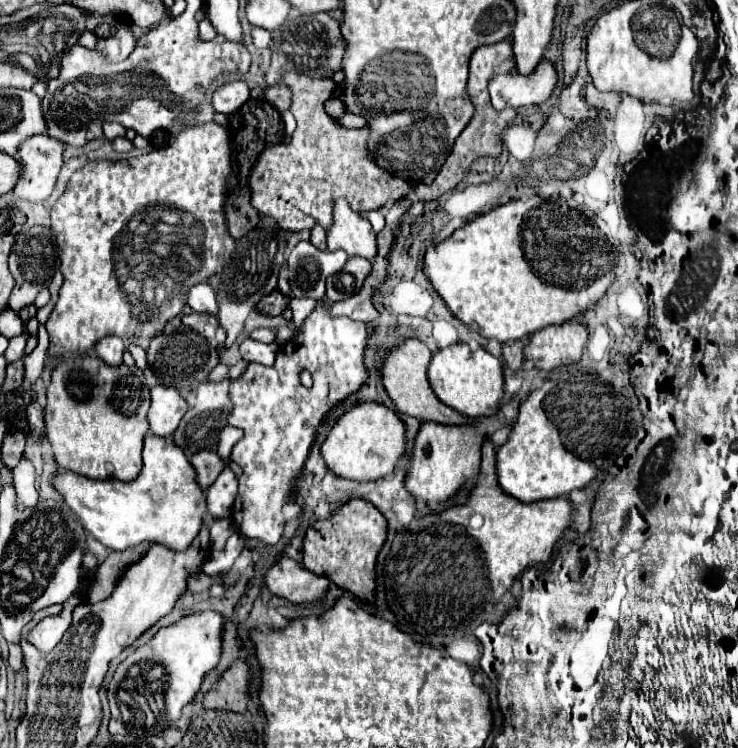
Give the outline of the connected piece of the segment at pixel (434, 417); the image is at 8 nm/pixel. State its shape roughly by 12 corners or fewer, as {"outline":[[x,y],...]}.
{"outline":[[406,339],[384,359],[382,383],[416,419],[464,425],[428,383],[432,351]]}

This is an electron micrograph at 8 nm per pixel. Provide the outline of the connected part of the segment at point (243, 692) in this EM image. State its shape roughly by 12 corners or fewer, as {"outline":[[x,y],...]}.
{"outline":[[240,659],[206,693],[206,709],[248,713],[250,665]]}

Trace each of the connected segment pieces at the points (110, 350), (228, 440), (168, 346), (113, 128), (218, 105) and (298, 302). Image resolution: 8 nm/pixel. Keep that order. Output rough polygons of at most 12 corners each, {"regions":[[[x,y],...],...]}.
{"regions":[[[104,337],[94,347],[110,367],[122,365],[124,341]],[[226,425],[218,441],[218,455],[230,461],[232,445],[242,437],[242,429]],[[208,313],[174,317],[148,347],[162,385],[208,381],[224,329]],[[104,123],[104,137],[110,141],[126,135],[120,123]],[[244,81],[222,85],[212,105],[230,115],[250,99]],[[290,299],[292,323],[302,329],[318,301]]]}

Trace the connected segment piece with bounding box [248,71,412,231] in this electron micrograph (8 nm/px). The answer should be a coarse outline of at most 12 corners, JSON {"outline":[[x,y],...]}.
{"outline":[[290,71],[290,143],[256,157],[254,209],[328,229],[334,201],[376,211],[412,191],[326,113],[332,79]]}

